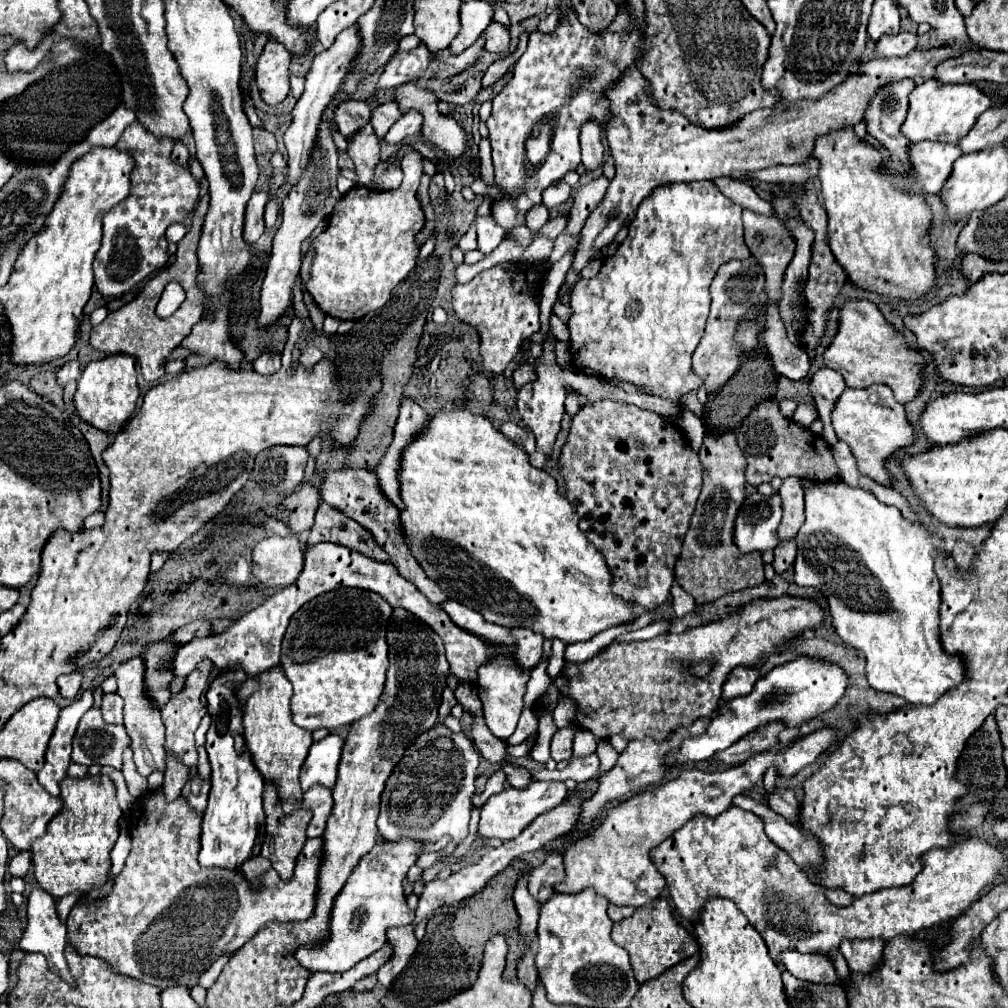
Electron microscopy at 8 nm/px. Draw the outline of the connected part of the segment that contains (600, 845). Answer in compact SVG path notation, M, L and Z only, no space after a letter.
M822 728L800 738L796 744L788 748L772 748L768 752L760 752L752 756L746 764L734 766L724 772L708 774L700 770L682 770L680 776L676 776L674 780L644 790L632 796L630 800L608 808L598 824L594 824L584 836L580 836L566 848L566 880L556 884L556 892L576 894L588 886L594 886L600 896L608 898L610 904L616 906L638 908L652 902L666 886L664 876L656 870L656 866L650 860L652 848L656 848L662 840L666 840L678 828L682 828L694 814L706 814L714 818L726 808L730 808L732 798L736 794L748 792L756 782L760 782L770 764L774 764L784 778L790 778L804 766L812 764L834 740L836 732L830 728Z

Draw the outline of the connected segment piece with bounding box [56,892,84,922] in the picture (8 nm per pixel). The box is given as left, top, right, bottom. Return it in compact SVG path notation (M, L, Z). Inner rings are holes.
M74 892L74 894L70 894L70 896L62 896L62 898L58 898L58 900L56 900L58 916L60 916L60 920L62 920L62 922L66 922L66 918L68 918L68 914L70 914L72 906L74 906L82 896L84 896L84 892Z

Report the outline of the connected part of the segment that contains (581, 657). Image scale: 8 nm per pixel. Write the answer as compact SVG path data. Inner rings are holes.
M634 624L628 626L628 628L620 626L620 628L604 630L604 632L600 632L598 636L594 636L592 640L588 640L588 642L568 644L566 650L564 650L564 660L568 660L568 662L586 662L586 660L592 658L594 654L598 654L606 644L612 644L620 634L630 632L630 630L634 630Z

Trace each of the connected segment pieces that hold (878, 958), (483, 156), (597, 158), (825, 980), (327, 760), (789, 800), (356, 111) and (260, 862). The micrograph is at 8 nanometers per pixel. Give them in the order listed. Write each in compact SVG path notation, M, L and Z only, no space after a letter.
M842 940L840 952L848 960L852 972L872 972L882 962L882 940Z
M482 138L482 142L480 142L480 163L480 168L482 168L482 182L486 186L492 186L494 181L494 167L490 142L486 138Z
M588 120L580 132L580 146L582 146L582 164L588 170L594 170L602 164L604 144L602 144L602 128L596 120Z
M788 950L780 954L780 960L776 964L782 964L792 976L814 982L814 984L836 984L838 976L832 966L832 962L826 956L818 954L800 954L796 950Z
M328 734L326 738L310 746L308 758L300 772L302 790L308 790L314 784L322 784L326 788L334 786L342 746L344 746L344 740L338 734Z
M776 786L772 792L766 794L766 802L768 802L768 806L774 812L782 814L790 824L798 826L798 820L800 820L798 818L798 814L800 814L800 802L798 802L796 792L792 788L780 788L780 786Z
M346 100L336 110L336 124L338 124L340 134L346 140L350 140L360 128L364 128L364 124L370 122L370 114L372 114L370 104L362 100Z
M256 856L256 858L250 858L250 860L248 860L248 864L242 868L242 872L246 874L248 880L256 882L256 880L258 880L256 876L260 876L262 872L266 872L268 868L270 868L270 862L268 862L266 858L262 858L262 856Z

